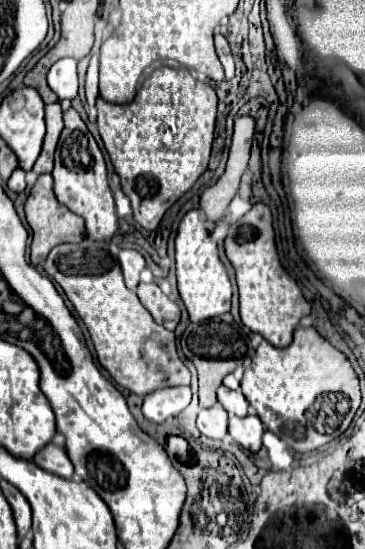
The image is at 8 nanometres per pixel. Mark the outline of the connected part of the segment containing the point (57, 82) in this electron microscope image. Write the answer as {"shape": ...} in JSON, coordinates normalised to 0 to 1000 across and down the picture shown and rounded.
{"shape":[[[167,106],[156,109],[134,135],[129,135],[129,149],[140,157],[140,164],[162,175],[162,182],[200,182],[211,179],[211,164],[216,164],[216,146],[211,146],[211,113],[200,106]]]}

